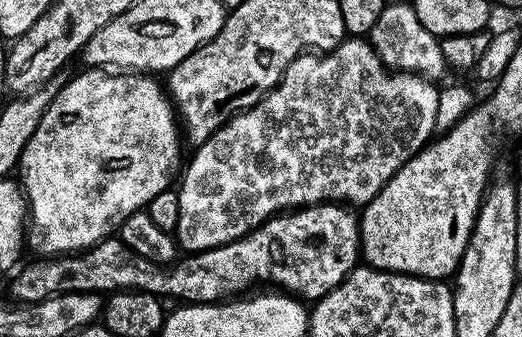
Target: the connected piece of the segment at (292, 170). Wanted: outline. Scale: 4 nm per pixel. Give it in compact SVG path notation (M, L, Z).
M345 38L333 52L299 56L297 60L290 62L290 66L282 74L275 88L270 89L253 108L248 108L226 121L205 144L199 145L193 151L196 153L193 154L192 161L189 162L188 169L184 172L184 177L182 177L182 172L178 180L180 197L178 198L178 222L174 233L177 245L185 253L201 252L217 248L226 242L234 242L281 212L307 208L310 204L329 202L343 202L348 206L363 206L370 203L380 193L382 186L386 186L386 182L390 182L390 178L398 174L400 167L433 139L437 131L439 97L440 88L433 81L426 80L423 76L415 76L412 72L393 72L385 68L384 63L380 61L380 55L364 38Z

